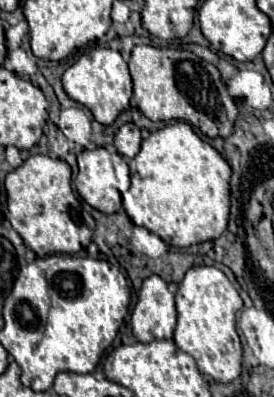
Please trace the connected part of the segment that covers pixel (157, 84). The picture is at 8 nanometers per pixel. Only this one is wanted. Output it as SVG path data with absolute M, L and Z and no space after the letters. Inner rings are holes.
M136 45L128 61L130 75L134 81L134 101L138 109L152 121L170 121L180 119L194 125L206 137L230 137L234 133L234 123L238 121L238 109L232 95L226 91L226 83L220 77L220 71L202 61L198 55L184 49L158 49L152 45Z

